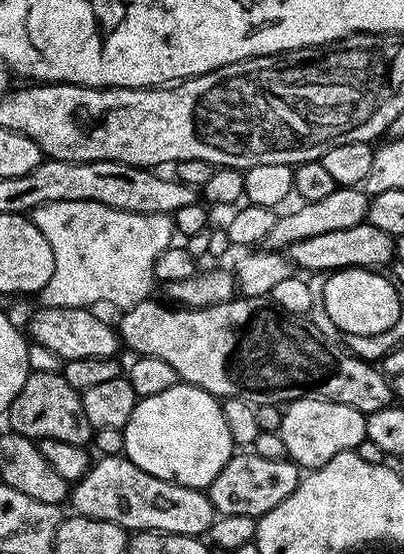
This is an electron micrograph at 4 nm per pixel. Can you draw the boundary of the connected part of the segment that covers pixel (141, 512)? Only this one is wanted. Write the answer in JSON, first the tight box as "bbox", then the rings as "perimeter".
{"bbox":[69,455,217,538],"perimeter":[[[125,455],[100,456],[91,470],[74,482],[69,493],[69,505],[80,517],[92,517],[117,523],[128,531],[151,529],[155,533],[176,533],[202,538],[217,516],[213,503],[202,489],[175,485],[165,479],[141,471]]]}

